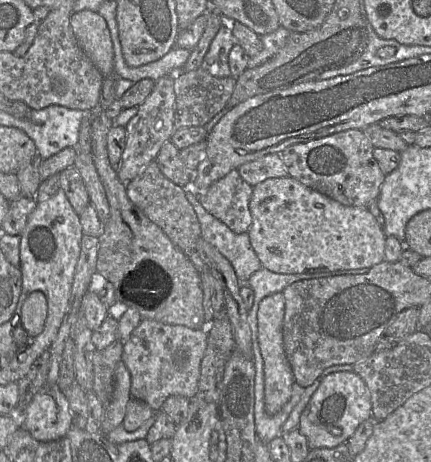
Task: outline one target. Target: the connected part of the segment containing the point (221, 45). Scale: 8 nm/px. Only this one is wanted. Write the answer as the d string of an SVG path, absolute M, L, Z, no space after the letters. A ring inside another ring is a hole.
M224 22L212 40L201 67L215 77L231 76L228 56L234 44L231 24Z

